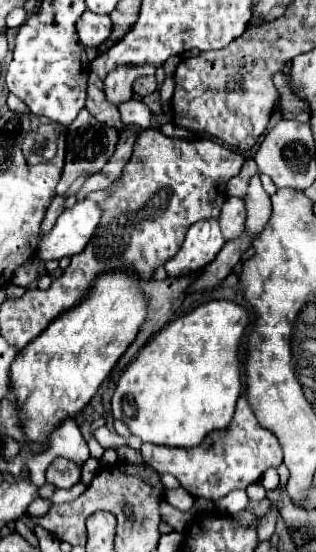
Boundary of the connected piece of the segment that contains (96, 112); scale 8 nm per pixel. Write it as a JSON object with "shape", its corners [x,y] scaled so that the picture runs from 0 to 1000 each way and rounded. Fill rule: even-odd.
{"shape":[[[285,134],[285,145],[278,145],[272,199],[310,221],[329,221],[342,228],[367,228],[367,236],[399,236],[405,232],[399,225],[386,225],[373,196],[335,181],[335,174],[329,174],[329,149],[304,134]]]}

